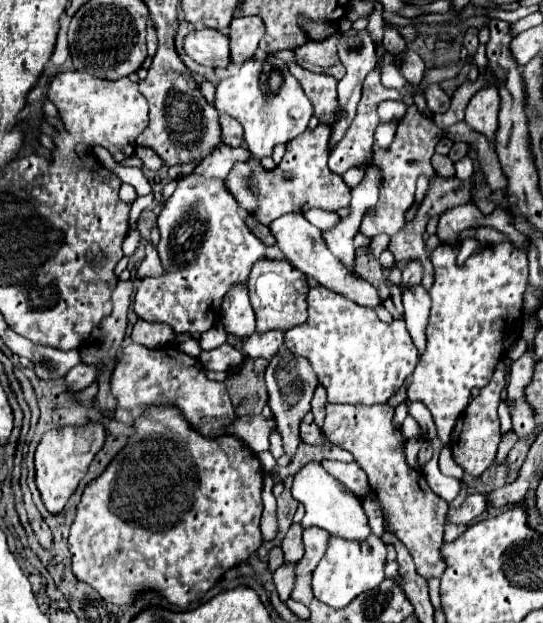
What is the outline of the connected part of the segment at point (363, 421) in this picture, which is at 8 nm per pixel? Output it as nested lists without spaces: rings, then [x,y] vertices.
[[[326,404],[326,422],[322,432],[330,442],[348,450],[356,464],[366,472],[370,488],[378,494],[384,510],[384,518],[390,524],[392,532],[404,542],[414,558],[416,572],[430,578],[440,578],[446,570],[446,562],[440,554],[444,544],[442,540],[442,524],[448,510],[448,502],[436,496],[424,480],[424,474],[408,468],[404,458],[404,438],[400,430],[392,426],[394,410],[390,404]]]

